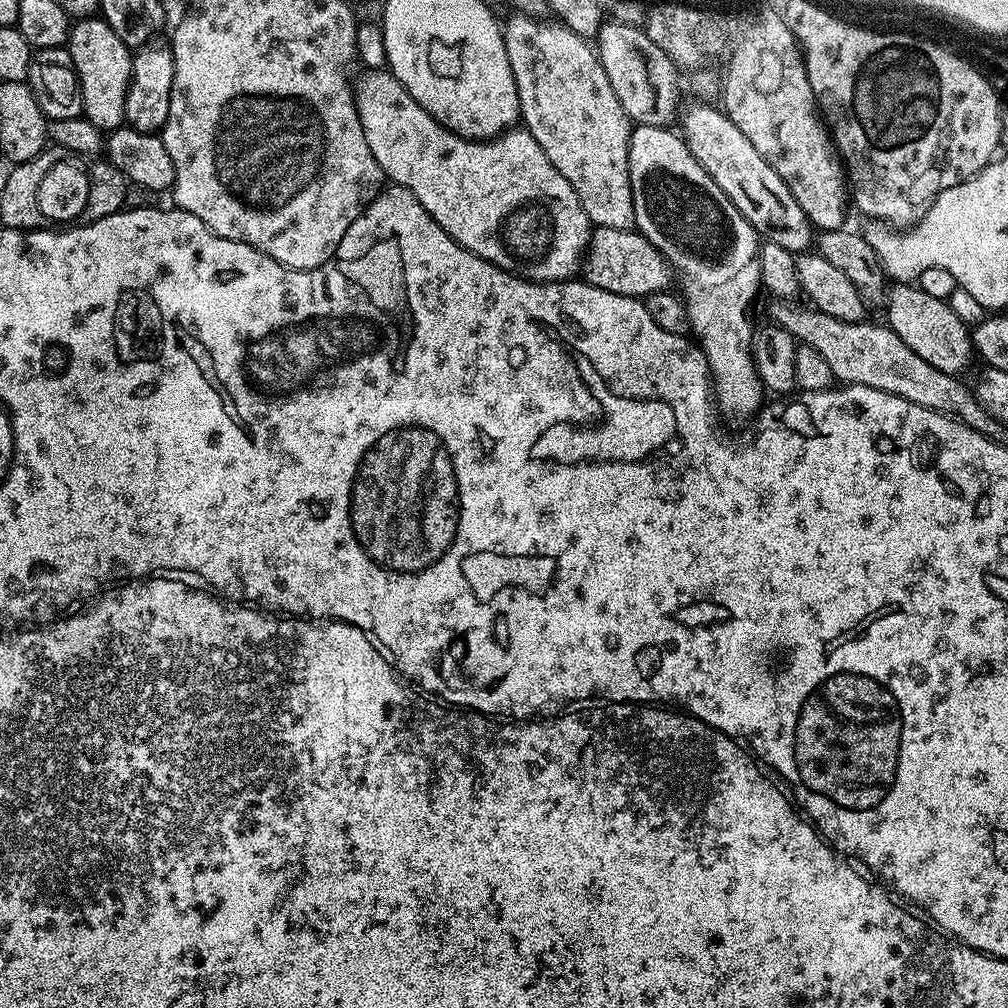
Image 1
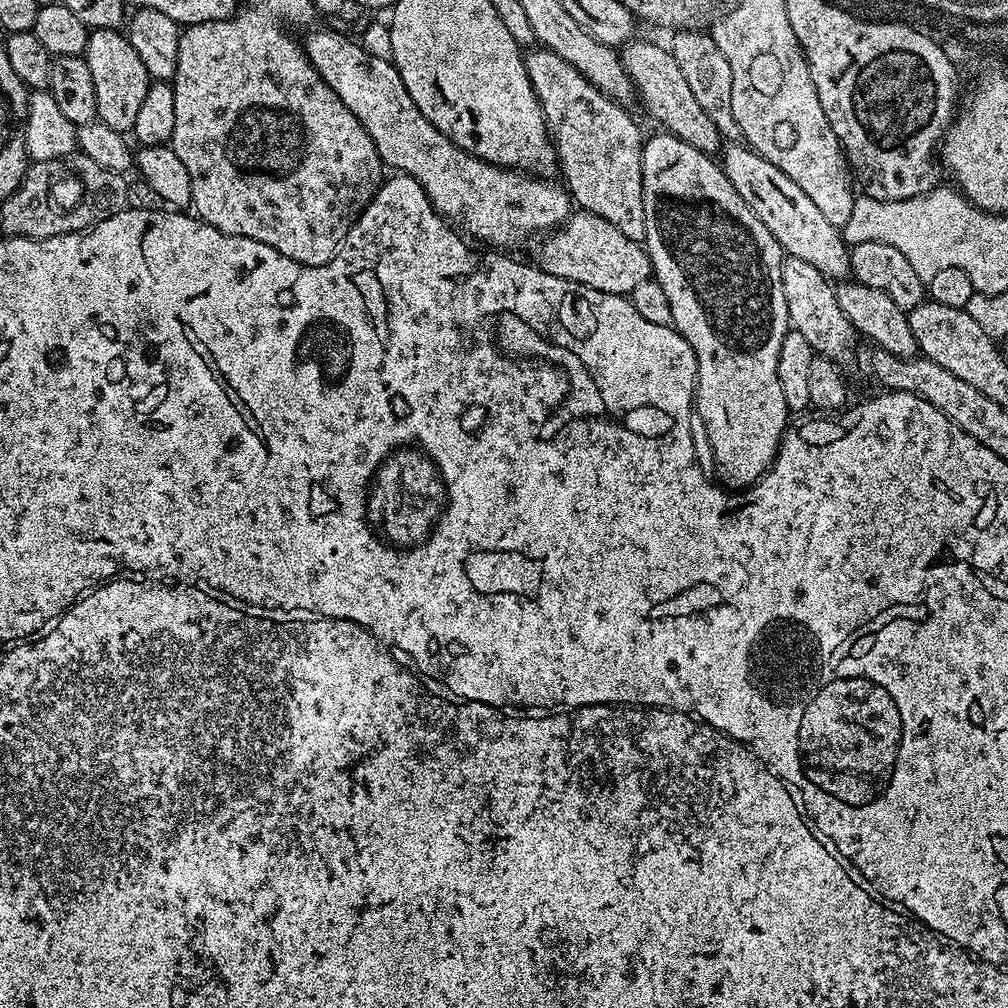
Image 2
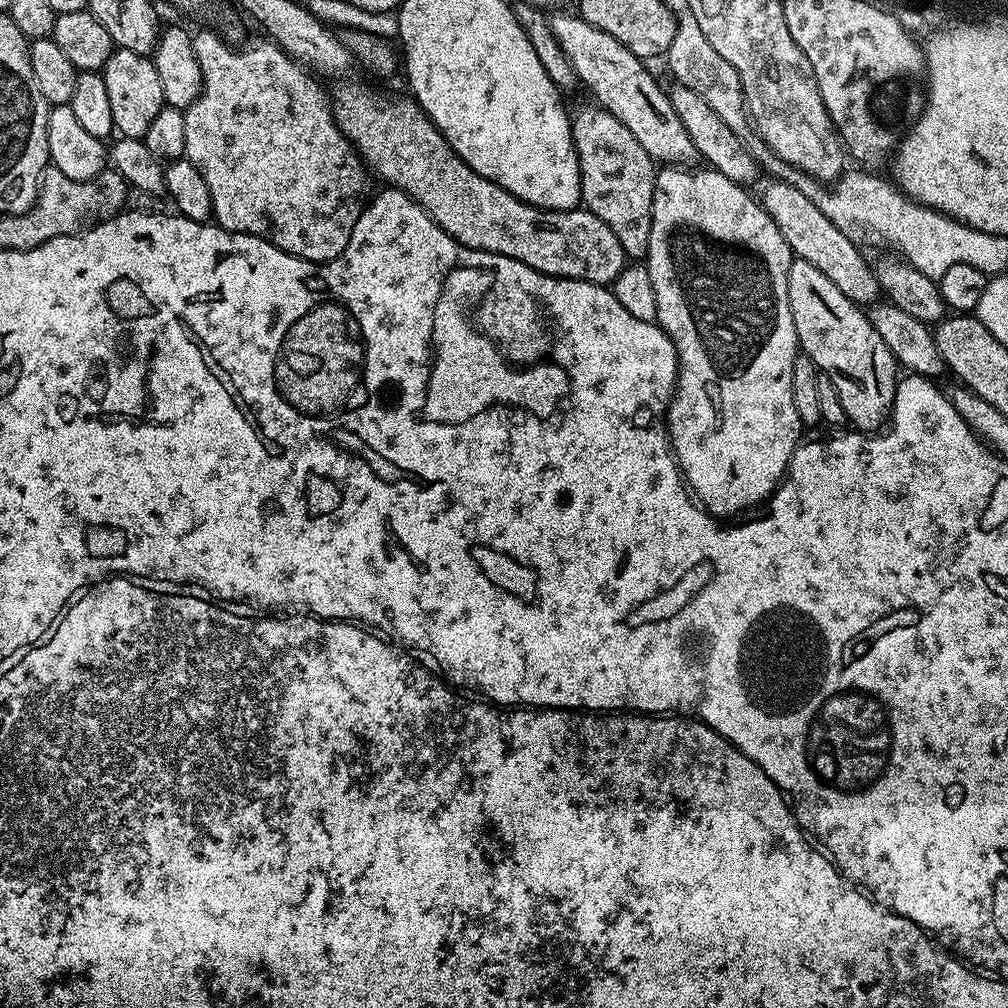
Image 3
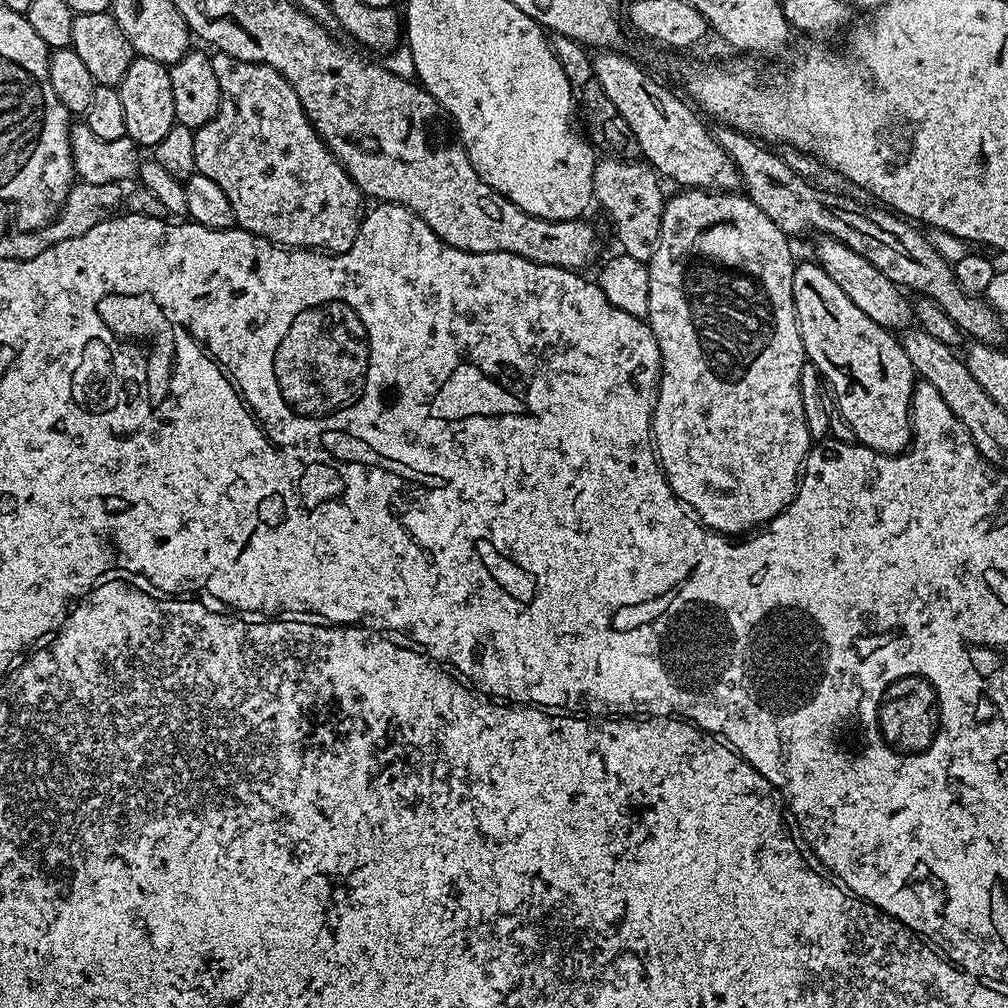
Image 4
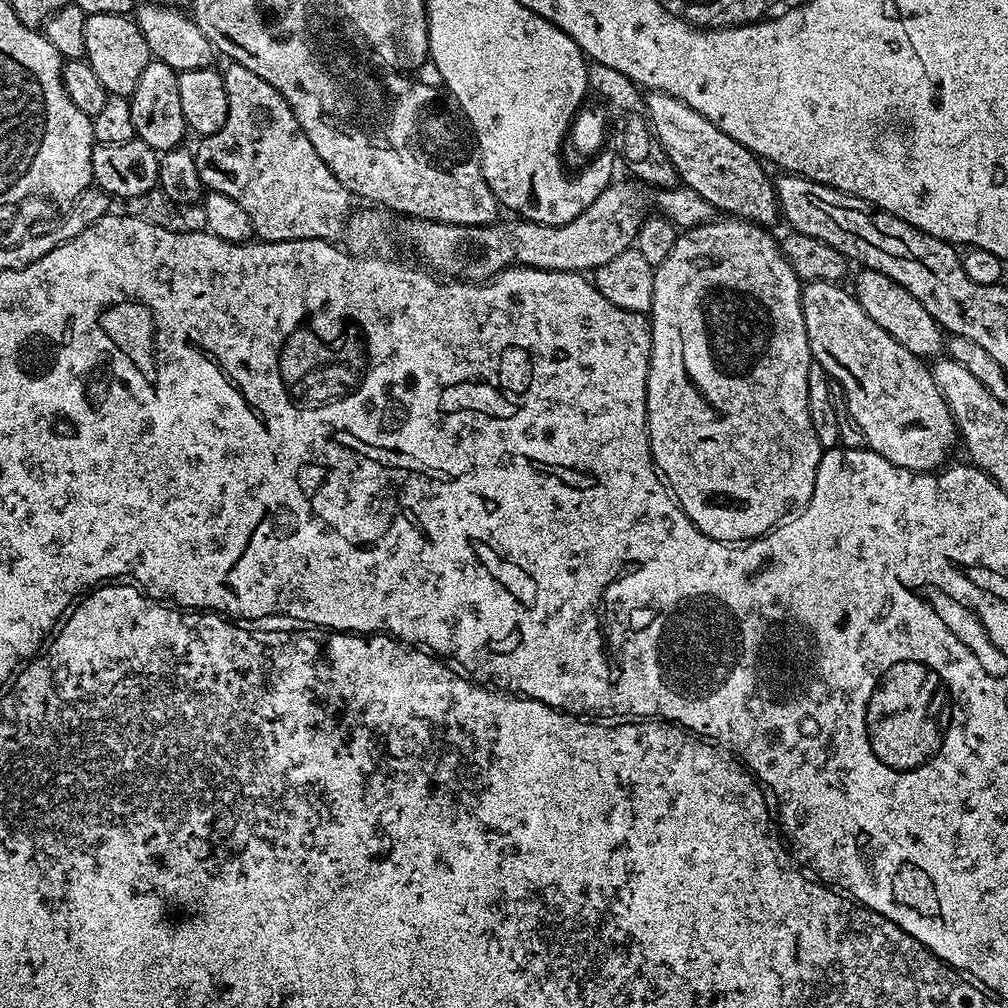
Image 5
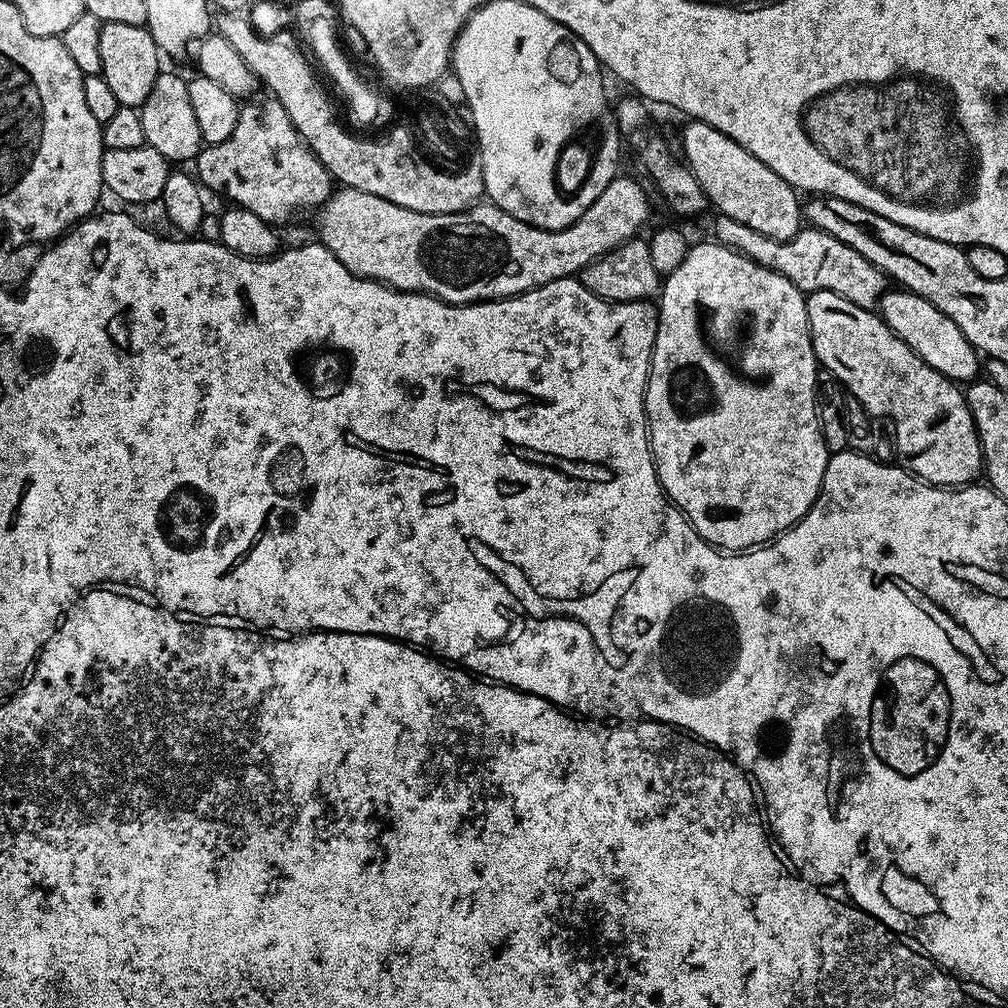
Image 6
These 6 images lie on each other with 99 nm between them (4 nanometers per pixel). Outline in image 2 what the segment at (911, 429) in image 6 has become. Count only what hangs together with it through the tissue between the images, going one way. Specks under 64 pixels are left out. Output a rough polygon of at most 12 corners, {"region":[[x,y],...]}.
{"region":[[785,255],[788,323],[813,353],[843,361],[858,341],[833,285]]}

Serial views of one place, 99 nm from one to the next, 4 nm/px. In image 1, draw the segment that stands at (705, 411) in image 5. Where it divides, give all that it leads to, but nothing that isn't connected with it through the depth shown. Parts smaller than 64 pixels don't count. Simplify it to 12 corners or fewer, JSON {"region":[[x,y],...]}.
{"region":[[668,126],[633,127],[636,228],[680,280],[714,400],[766,400],[760,233]]}

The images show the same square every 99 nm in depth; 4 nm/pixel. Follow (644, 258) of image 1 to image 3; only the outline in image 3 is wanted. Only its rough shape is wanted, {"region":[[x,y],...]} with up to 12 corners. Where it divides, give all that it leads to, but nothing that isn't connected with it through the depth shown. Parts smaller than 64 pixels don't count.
{"region":[[341,79],[332,117],[450,238],[611,285],[626,257],[583,206],[482,178],[411,95]]}

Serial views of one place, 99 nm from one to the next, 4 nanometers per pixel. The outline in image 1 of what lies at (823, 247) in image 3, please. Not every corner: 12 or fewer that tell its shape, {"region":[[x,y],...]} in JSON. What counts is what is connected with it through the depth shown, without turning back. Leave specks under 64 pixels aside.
{"region":[[692,102],[690,154],[767,243],[807,252],[790,186],[728,115]]}

